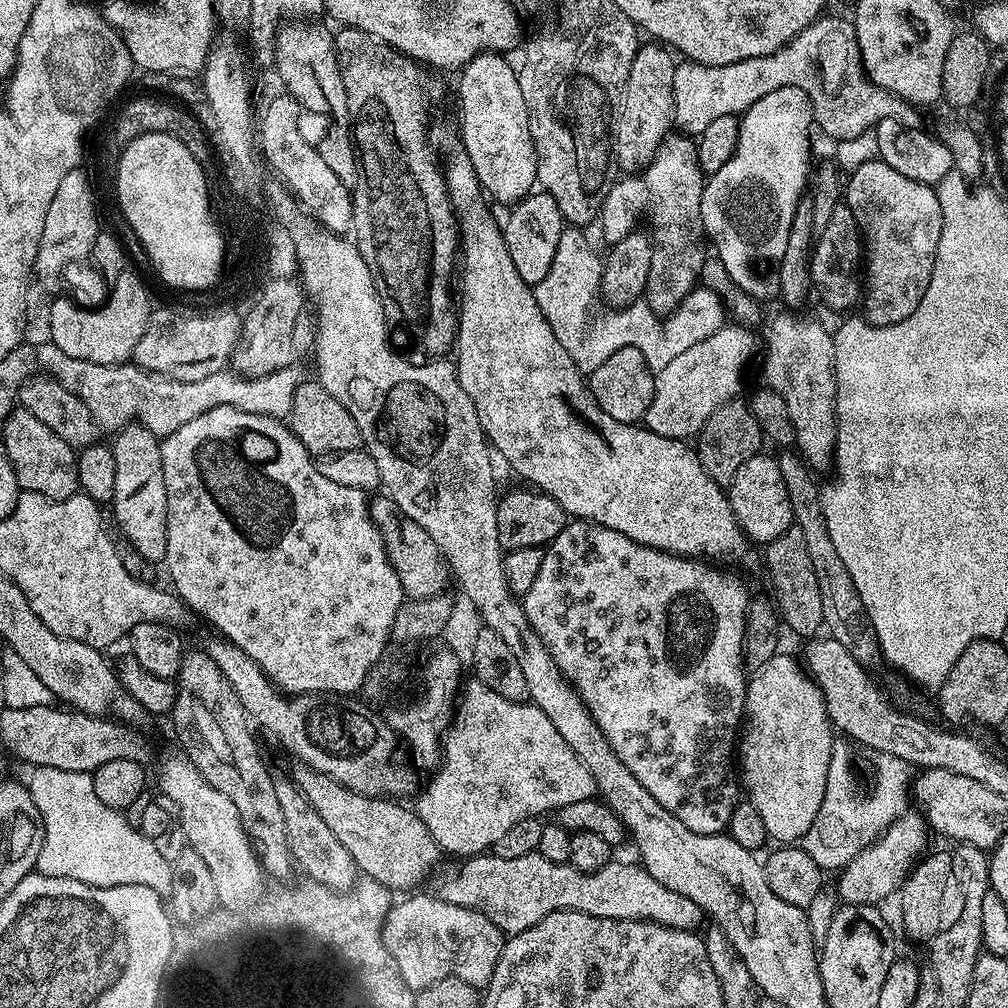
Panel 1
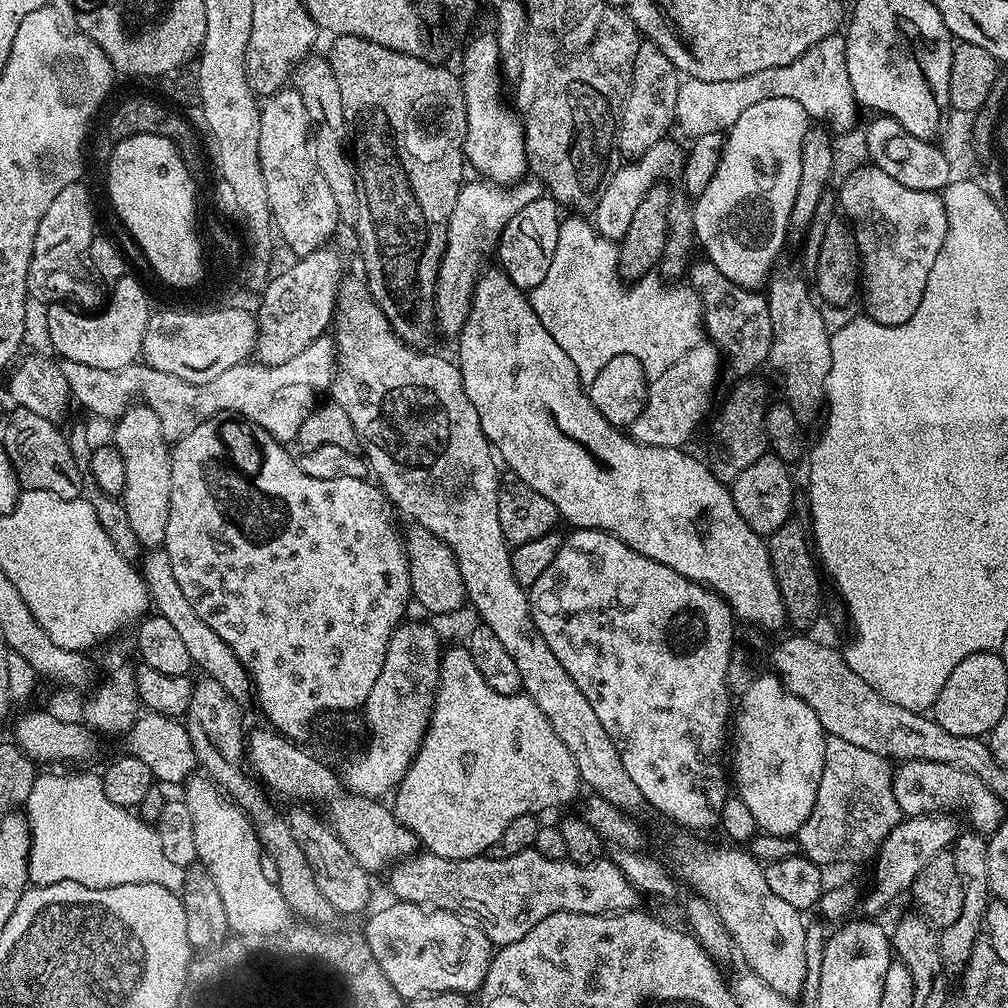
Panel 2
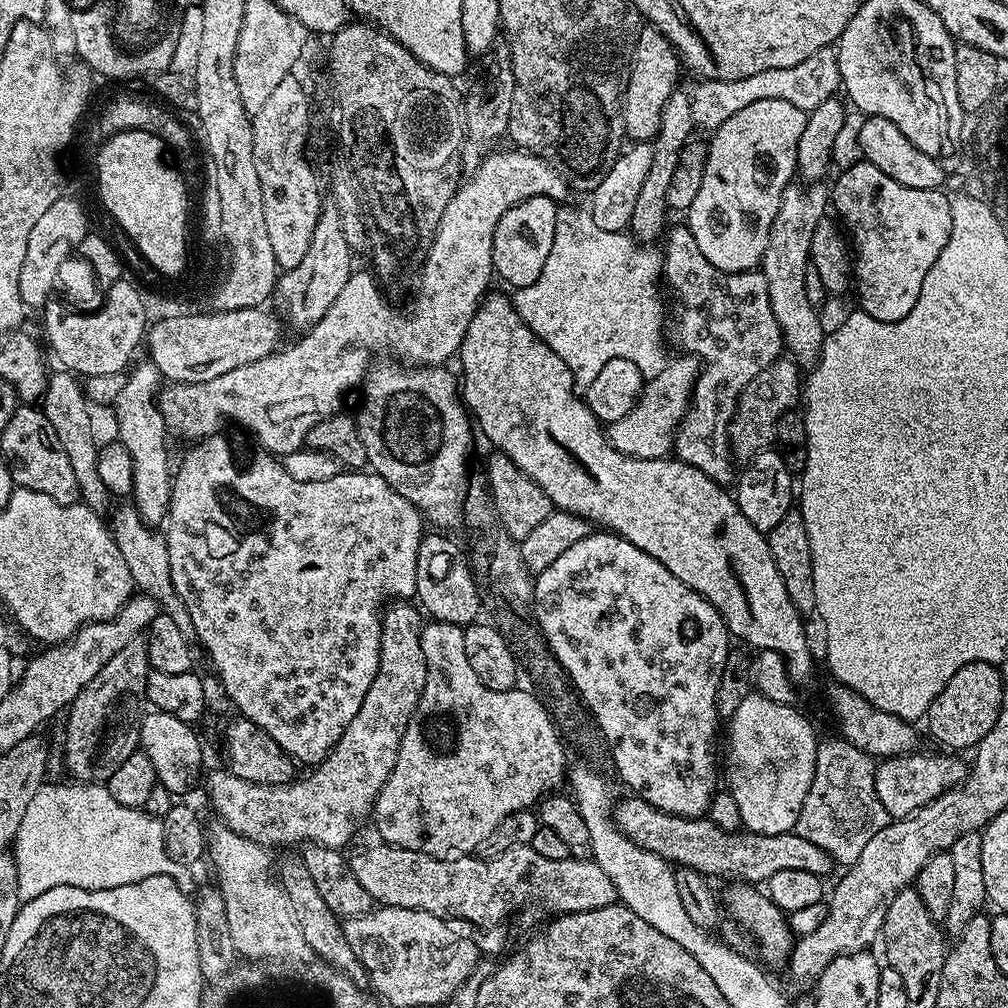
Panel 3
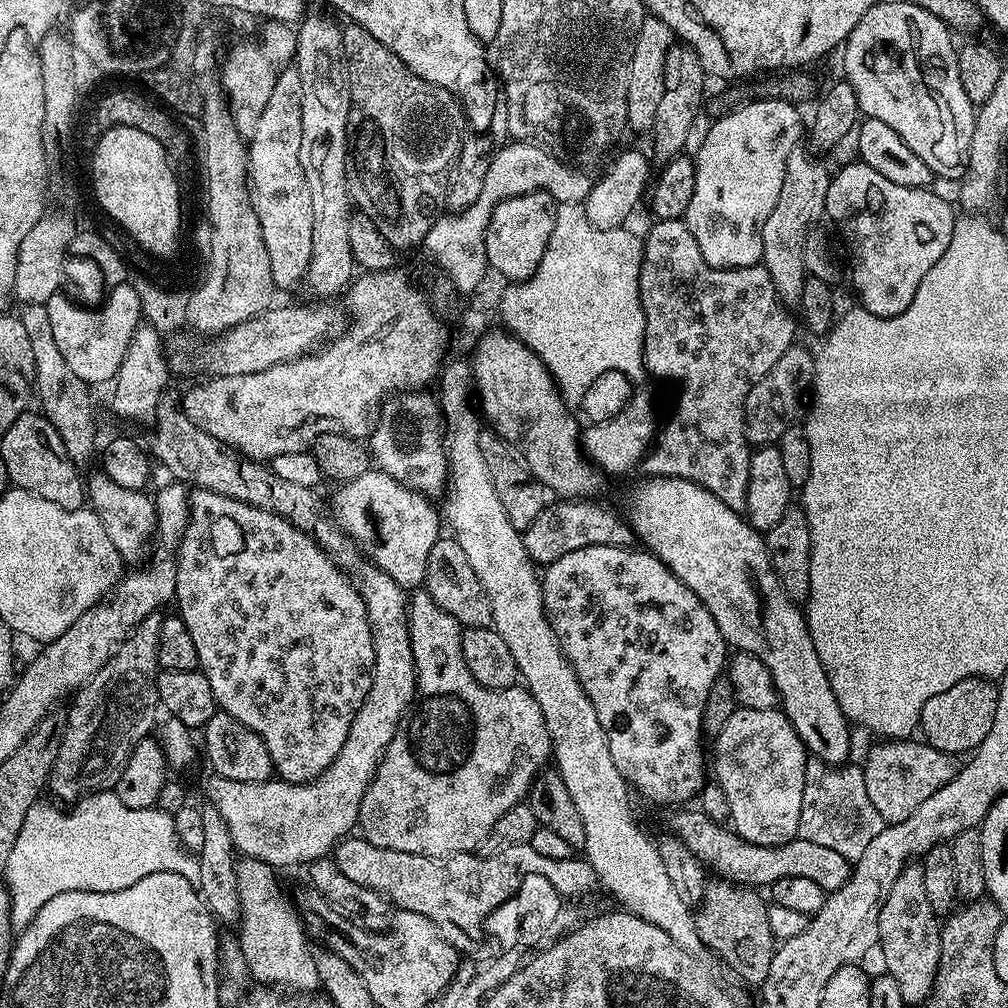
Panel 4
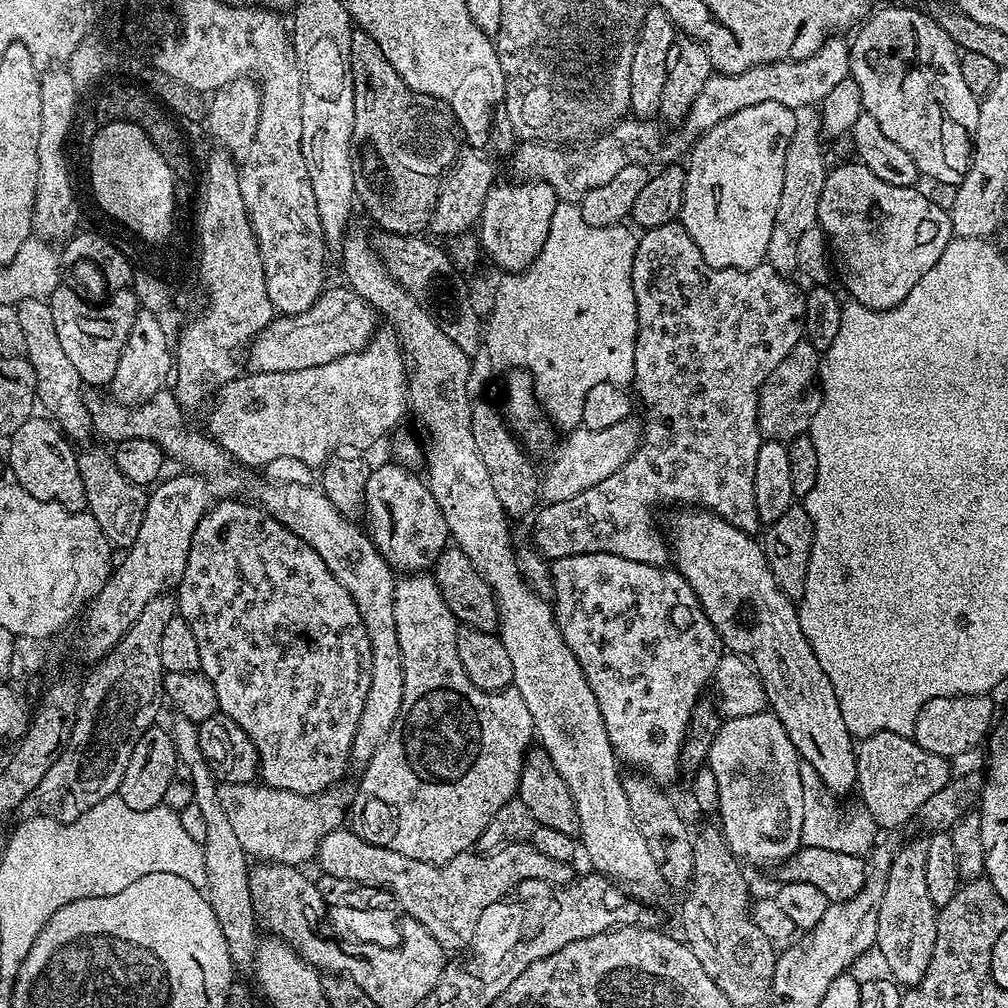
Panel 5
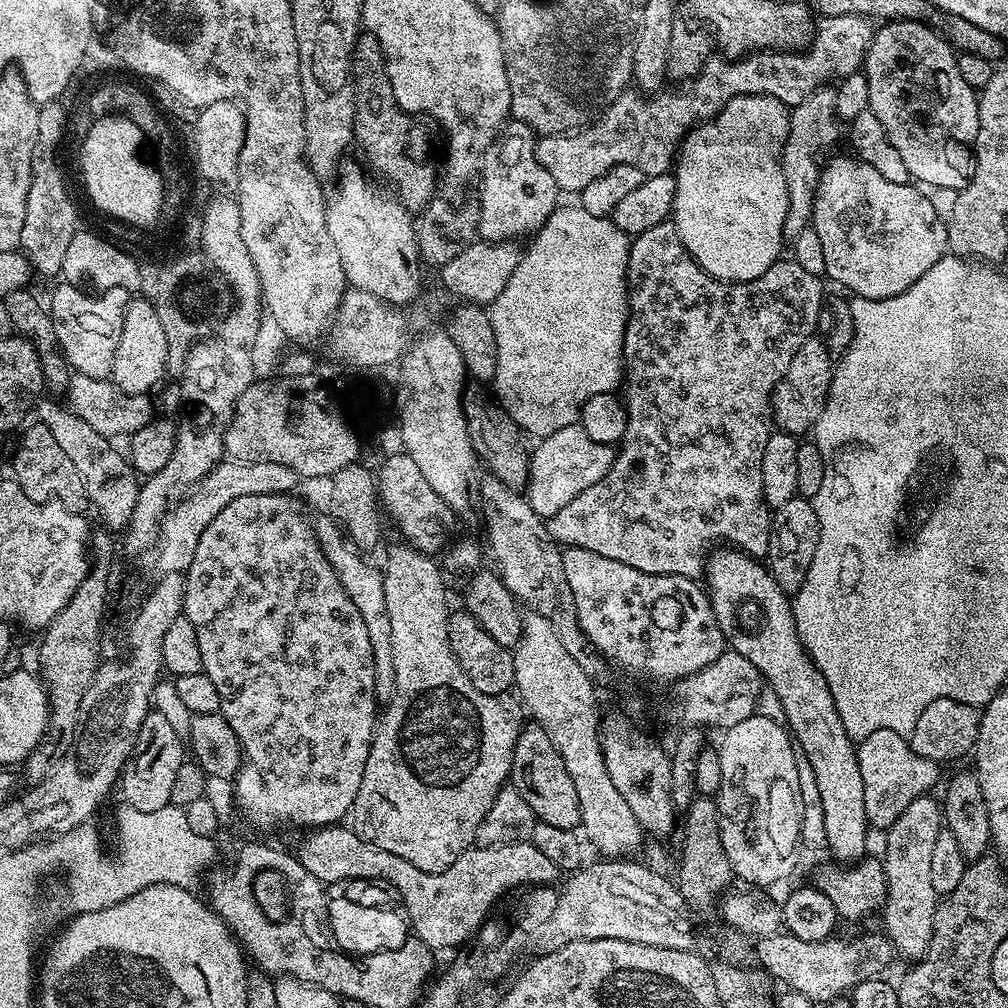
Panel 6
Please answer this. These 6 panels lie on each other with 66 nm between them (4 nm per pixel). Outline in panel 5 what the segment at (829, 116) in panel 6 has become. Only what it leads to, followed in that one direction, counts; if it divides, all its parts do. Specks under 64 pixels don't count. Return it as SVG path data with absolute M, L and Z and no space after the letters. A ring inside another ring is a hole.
M797 123L790 146L786 146L782 198L778 198L778 214L774 214L774 230L770 230L766 263L785 274L797 271L798 238L802 238L805 230L817 227L818 198L822 198L822 186L826 186L830 171L830 164L824 161L824 148L820 145L821 129L812 124Z

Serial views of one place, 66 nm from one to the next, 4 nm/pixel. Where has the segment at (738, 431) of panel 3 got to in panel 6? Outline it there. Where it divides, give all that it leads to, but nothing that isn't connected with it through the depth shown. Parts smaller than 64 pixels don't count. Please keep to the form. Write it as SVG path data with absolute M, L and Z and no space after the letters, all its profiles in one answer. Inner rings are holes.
M813 338L798 346L798 354L790 358L790 366L786 366L786 374L772 391L770 420L779 431L790 432L793 436L803 437L803 432L811 433L815 429L818 418L828 401L828 384L832 380L834 356L828 351L823 339Z

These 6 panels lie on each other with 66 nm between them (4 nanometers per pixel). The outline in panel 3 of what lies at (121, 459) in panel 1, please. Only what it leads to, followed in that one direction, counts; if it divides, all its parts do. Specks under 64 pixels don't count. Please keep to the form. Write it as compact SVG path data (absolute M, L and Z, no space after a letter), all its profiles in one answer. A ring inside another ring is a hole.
M151 362L143 363L136 369L133 367L125 375L124 385L114 405L114 411L116 411L115 435L122 442L122 446L126 446L126 450L130 450L130 458L134 458L134 486L130 497L131 503L135 504L138 514L147 524L160 526L168 518L174 464L168 461L170 433L162 418L158 403L162 377Z

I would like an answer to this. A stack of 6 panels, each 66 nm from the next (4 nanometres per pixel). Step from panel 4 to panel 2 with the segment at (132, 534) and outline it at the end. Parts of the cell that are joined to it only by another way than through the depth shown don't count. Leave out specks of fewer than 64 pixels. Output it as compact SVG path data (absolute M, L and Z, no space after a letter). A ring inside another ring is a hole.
M148 550L142 556L142 575L144 584L148 587L150 604L159 615L166 618L166 622L172 623L176 627L176 631L182 637L184 645L186 645L193 665L197 669L201 668L203 675L207 679L218 682L218 686L222 686L226 690L226 694L230 694L232 699L237 702L251 701L254 696L252 680L248 677L248 672L244 669L244 664L234 654L234 650L230 650L230 646L226 646L226 642L222 642L222 638L218 638L218 634L214 634L214 630L210 630L210 626L206 626L206 622L202 622L202 618L198 618L198 614L194 610L194 606L190 606L190 602L186 599L186 594L182 594L178 581L174 579L174 566L170 566L170 558L163 550Z

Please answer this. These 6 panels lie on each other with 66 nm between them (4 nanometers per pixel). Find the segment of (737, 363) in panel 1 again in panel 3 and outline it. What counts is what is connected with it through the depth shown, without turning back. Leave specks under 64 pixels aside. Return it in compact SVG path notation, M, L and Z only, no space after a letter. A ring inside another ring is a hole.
M680 354L677 360L669 359L654 378L645 380L638 402L618 422L607 425L608 442L627 456L643 460L663 460L673 451L676 431L694 400L696 379L700 377L701 361L691 354Z

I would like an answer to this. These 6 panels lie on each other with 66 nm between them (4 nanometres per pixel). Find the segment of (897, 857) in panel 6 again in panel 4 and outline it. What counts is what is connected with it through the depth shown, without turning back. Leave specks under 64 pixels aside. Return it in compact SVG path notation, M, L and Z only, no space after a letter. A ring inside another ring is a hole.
M923 863L908 864L902 874L898 874L890 894L886 894L886 902L882 902L882 914L878 914L878 952L884 955L887 975L898 982L898 990L908 1006L923 1006L926 998L930 998L940 961L942 924L938 913L930 906L930 898L926 898L922 874Z

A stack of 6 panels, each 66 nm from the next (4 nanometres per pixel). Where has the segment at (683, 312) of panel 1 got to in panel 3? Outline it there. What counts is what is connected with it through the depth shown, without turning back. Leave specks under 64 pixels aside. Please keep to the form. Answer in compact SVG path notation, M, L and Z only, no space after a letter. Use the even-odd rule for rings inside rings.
M560 206L556 209L554 246L550 246L550 255L546 258L546 266L542 266L542 274L538 274L538 282L530 282L530 286L515 289L514 303L518 314L526 322L526 326L530 326L530 330L534 330L534 334L538 339L546 342L546 346L550 346L550 350L554 350L554 354L558 354L558 358L562 358L562 362L566 362L566 366L572 371L573 381L581 389L588 388L590 382L594 382L594 377L598 375L598 370L602 370L602 366L606 366L606 362L610 362L610 358L626 358L626 362L634 362L634 366L638 366L638 370L645 380L654 378L654 374L660 373L666 363L664 344L660 341L660 335L664 332L664 304L660 301L660 288L656 285L658 282L661 283L662 269L664 267L661 249L656 246L641 244L635 236L627 231L611 232L610 230L602 230L599 226L594 226L594 218L587 207L564 207L568 206Z

